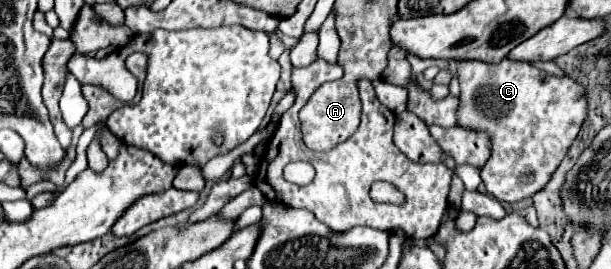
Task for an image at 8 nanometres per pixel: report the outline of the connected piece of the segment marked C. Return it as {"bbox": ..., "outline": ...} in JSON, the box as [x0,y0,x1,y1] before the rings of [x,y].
{"bbox":[456,58,586,202],"outline":[[[504,58],[498,64],[486,64],[482,60],[456,60],[456,66],[462,88],[458,124],[484,130],[492,138],[492,154],[482,168],[486,190],[500,202],[518,202],[534,196],[548,184],[586,120],[586,96],[582,96],[582,86],[568,76],[552,76],[538,70],[530,62],[514,62],[510,58]]]}

